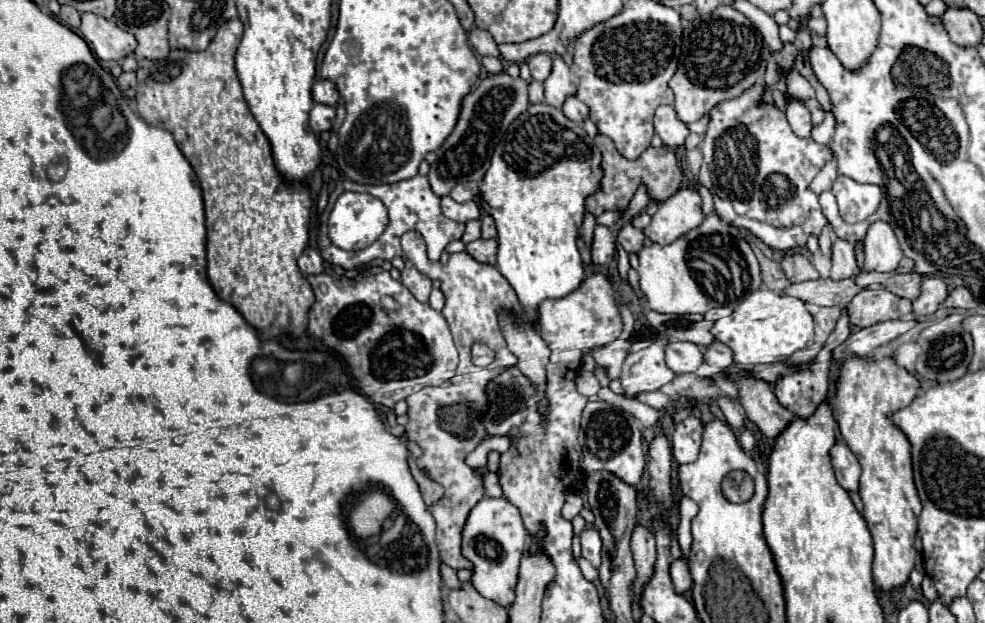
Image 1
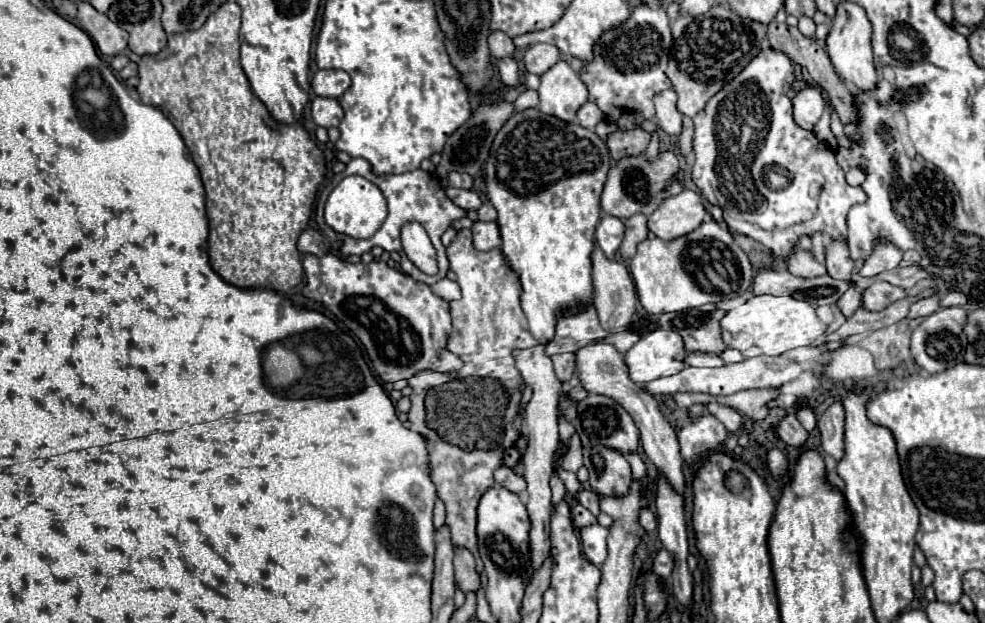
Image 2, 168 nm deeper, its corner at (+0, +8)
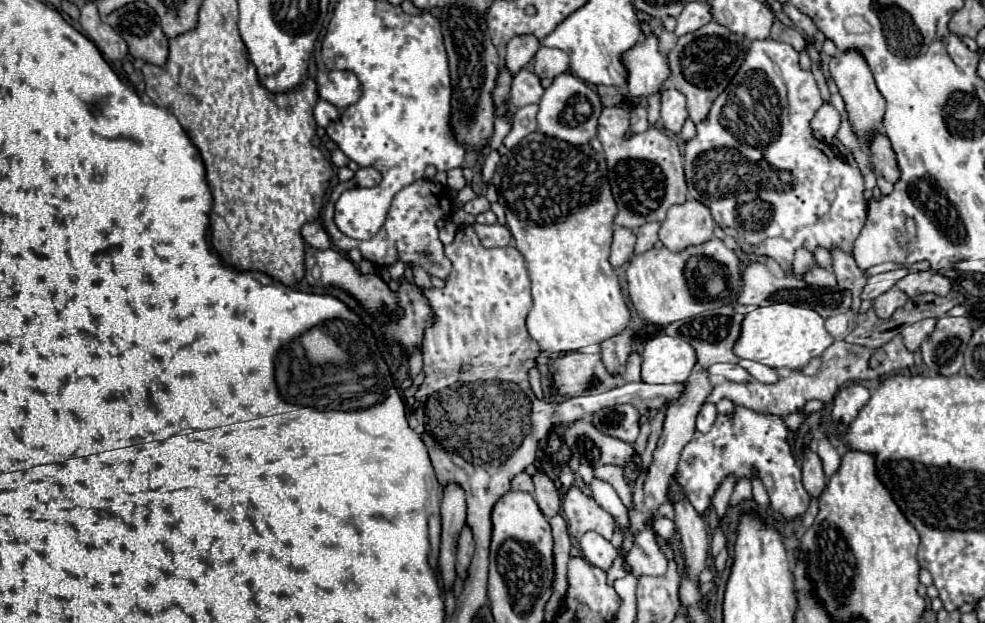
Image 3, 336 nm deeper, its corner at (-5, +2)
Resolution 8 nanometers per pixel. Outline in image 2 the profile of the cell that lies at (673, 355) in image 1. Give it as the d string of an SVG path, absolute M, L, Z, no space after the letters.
M693 351L693 353L687 353L685 359L683 359L685 365L691 365L691 367L721 367L725 365L719 355L715 353L705 353L705 351Z

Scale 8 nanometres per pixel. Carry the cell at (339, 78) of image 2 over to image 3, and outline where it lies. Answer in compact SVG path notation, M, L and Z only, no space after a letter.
M330 71L328 81L318 89L320 97L338 109L346 109L356 103L362 95L362 85L358 77L350 71Z

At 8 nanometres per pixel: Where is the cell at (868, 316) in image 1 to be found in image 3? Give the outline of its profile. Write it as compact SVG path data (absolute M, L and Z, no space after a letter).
M890 289L890 291L882 293L882 295L874 301L874 311L876 311L878 317L888 319L888 317L892 317L892 313L894 313L898 307L902 307L906 301L908 301L908 295L906 295L904 291L900 291L900 289Z

